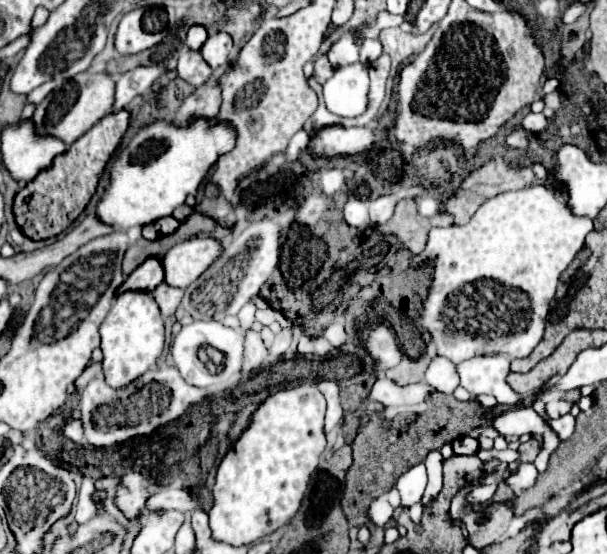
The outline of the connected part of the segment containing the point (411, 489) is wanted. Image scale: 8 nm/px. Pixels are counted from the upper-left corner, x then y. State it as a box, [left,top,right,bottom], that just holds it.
[396,464,428,508]

